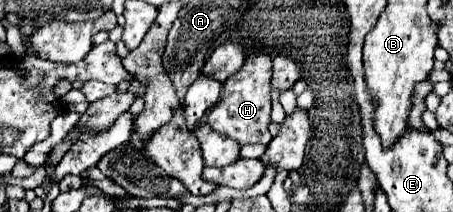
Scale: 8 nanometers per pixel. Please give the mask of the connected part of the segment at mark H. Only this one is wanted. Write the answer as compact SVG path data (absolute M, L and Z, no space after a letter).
M267 53L249 55L243 67L223 83L221 97L217 105L209 111L207 123L221 135L227 135L241 145L245 143L267 145L271 141L271 133L267 129L271 121L271 77L273 77L271 57Z

